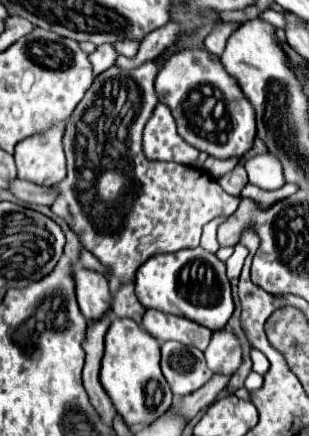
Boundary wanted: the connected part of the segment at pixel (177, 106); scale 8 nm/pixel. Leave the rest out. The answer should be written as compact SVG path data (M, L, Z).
M188 49L172 55L154 81L160 103L168 105L176 119L178 135L198 151L214 159L244 157L256 137L254 111L236 81L224 71L220 59L208 51Z

